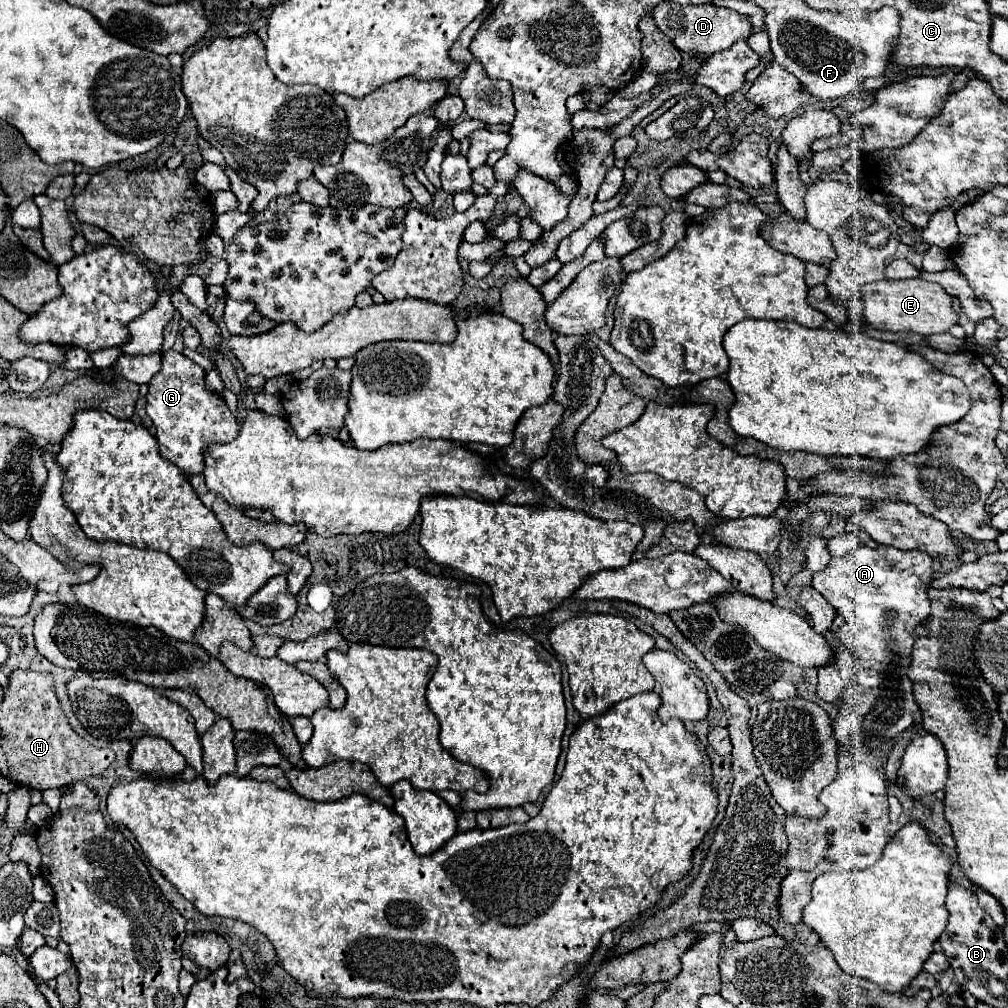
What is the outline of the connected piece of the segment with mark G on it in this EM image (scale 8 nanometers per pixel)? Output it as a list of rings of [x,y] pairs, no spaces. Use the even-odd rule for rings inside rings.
[[[169,350],[163,354],[163,368],[159,374],[153,376],[149,382],[149,394],[147,394],[147,416],[153,420],[157,432],[155,438],[159,442],[159,454],[175,464],[183,474],[203,474],[203,454],[207,452],[207,446],[211,444],[223,444],[231,442],[239,436],[239,422],[229,412],[223,396],[209,392],[205,386],[205,370],[189,360],[187,356]]]

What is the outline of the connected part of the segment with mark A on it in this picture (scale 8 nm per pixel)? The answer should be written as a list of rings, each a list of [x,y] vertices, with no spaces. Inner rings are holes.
[[[857,546],[843,558],[831,558],[827,568],[813,574],[813,588],[835,608],[835,612],[845,620],[841,628],[835,630],[839,644],[847,646],[855,656],[857,674],[857,698],[843,698],[839,706],[839,716],[833,722],[833,736],[839,742],[839,750],[857,748],[877,748],[889,738],[907,730],[913,724],[913,712],[919,708],[913,698],[913,682],[907,676],[913,650],[913,630],[931,614],[931,604],[927,590],[931,586],[931,558],[923,550],[899,550],[891,546],[867,548]]]

